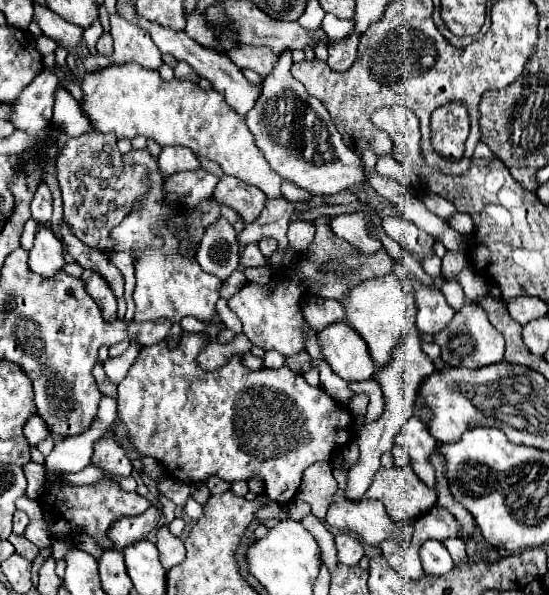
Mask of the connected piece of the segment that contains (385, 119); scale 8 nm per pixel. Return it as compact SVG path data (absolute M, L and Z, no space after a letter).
M381 107L371 115L375 127L389 133L399 163L419 163L419 119L409 107Z

